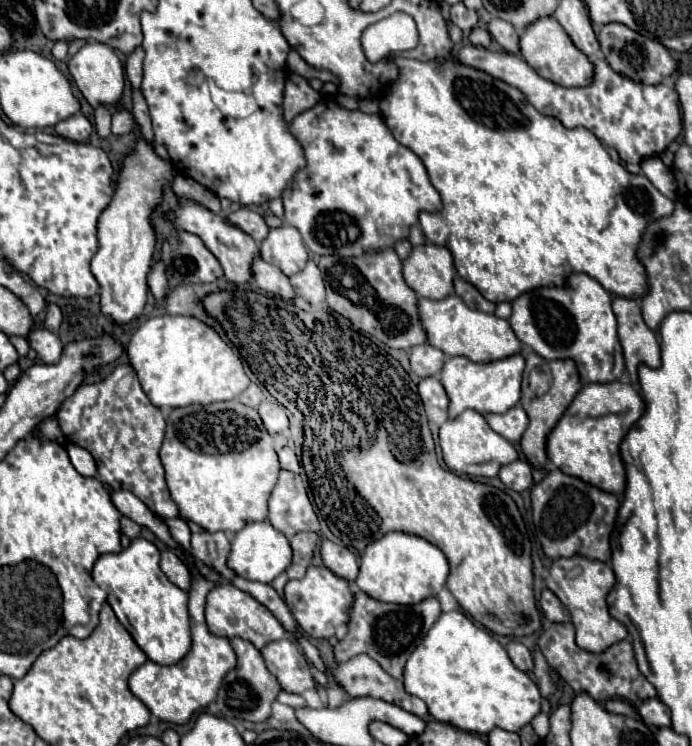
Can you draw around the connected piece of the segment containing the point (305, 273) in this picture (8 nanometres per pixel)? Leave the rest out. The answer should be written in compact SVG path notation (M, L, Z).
M308 260L304 270L290 276L290 284L294 286L296 294L308 300L310 304L324 302L324 280L320 276L318 266L312 260Z

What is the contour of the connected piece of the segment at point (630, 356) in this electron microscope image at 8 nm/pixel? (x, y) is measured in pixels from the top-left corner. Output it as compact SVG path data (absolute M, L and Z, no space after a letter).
M614 296L612 308L618 318L618 338L624 350L626 370L636 384L640 364L650 368L660 366L660 342L656 334L646 326L640 304L636 300Z

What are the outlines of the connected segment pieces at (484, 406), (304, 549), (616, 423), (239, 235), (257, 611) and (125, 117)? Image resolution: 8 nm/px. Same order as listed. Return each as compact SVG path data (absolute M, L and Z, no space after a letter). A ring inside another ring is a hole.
M520 354L488 364L476 364L464 356L448 358L440 372L440 382L450 400L448 418L458 418L458 414L462 414L468 408L480 412L482 416L492 412L504 414L506 410L510 410L510 406L516 406L520 400L522 370L524 370L524 358Z
M298 532L290 538L290 544L294 544L294 560L292 564L272 582L274 590L282 596L282 588L284 584L294 578L294 576L304 576L306 568L312 564L312 554L318 542L318 534L316 532Z
M624 382L608 384L586 384L576 394L556 428L548 436L546 452L550 462L564 474L582 478L584 482L598 486L610 494L620 496L626 490L626 472L622 456L618 452L626 430L642 416L644 400L638 392ZM594 414L594 416L592 416Z
M180 198L178 210L170 218L180 228L184 228L186 232L196 234L198 238L202 238L204 246L218 258L218 262L220 262L220 266L224 270L224 278L228 282L234 282L234 284L248 284L250 282L250 262L260 256L260 250L258 250L258 244L246 232L242 232L240 228L228 224L226 218L210 212L208 208L196 204L196 202L184 200L184 198Z
M220 584L216 588L212 588L206 596L206 624L208 630L216 636L224 636L224 638L244 638L250 640L258 650L262 646L266 646L268 642L280 640L286 636L286 630L282 628L282 624L272 616L272 612L258 604L250 594L238 590L232 584Z
M116 110L112 114L112 134L116 136L122 136L122 134L128 134L134 126L134 118L130 112L126 110Z

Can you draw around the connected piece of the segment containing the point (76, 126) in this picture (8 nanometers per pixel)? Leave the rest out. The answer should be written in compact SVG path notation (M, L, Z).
M74 114L70 116L68 120L62 120L54 126L56 134L66 138L66 140L72 140L72 142L86 142L90 132L92 132L92 124L82 116L82 114Z

